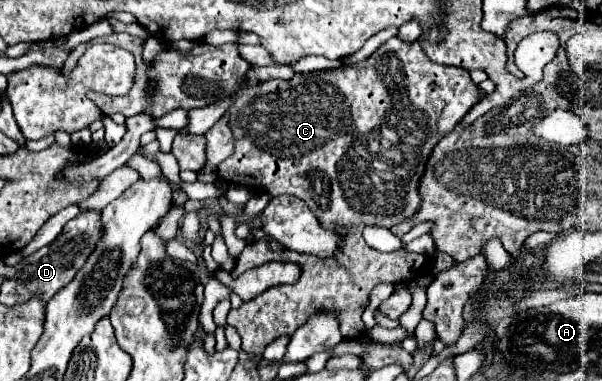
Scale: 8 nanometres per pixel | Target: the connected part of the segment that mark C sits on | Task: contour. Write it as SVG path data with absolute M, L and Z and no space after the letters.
M112 33L106 37L100 37L96 41L102 43L114 43L118 47L128 49L136 57L136 83L132 91L124 97L108 97L90 91L88 97L102 109L104 115L122 113L124 117L130 115L164 115L174 109L198 109L206 107L210 103L216 103L218 99L232 97L232 105L228 107L230 117L230 129L236 143L236 153L230 155L224 163L218 167L218 177L222 181L234 183L234 185L246 185L252 191L266 191L272 197L276 195L294 195L300 197L312 213L316 213L318 221L328 229L342 229L344 245L342 249L330 257L330 259L318 259L314 255L300 255L296 251L284 251L274 253L268 249L264 241L252 241L244 247L240 257L236 259L236 267L232 269L232 277L242 275L248 269L260 267L270 261L282 261L282 263L296 263L300 267L300 279L292 285L276 285L260 293L250 303L242 303L236 311L228 313L228 325L236 327L242 337L242 349L254 355L264 353L266 345L282 335L292 335L304 321L308 321L314 313L332 313L340 323L340 333L344 339L356 339L364 333L362 313L368 305L370 291L382 283L402 283L412 281L424 275L426 257L408 253L408 251L392 251L392 253L380 253L366 245L362 237L362 229L366 225L380 225L380 227L392 227L410 215L418 211L420 195L418 195L418 183L424 173L428 155L432 147L452 131L456 123L462 121L462 117L476 105L484 93L474 85L470 79L470 73L462 67L446 67L432 63L420 43L402 43L400 39L386 41L378 51L372 53L372 57L364 59L362 65L342 65L338 69L318 71L318 73L294 73L292 79L270 79L262 81L254 89L246 89L246 73L252 69L248 61L244 61L238 53L236 43L224 43L224 45L208 45L200 43L194 49L202 49L184 55L178 49L162 49L152 63L146 63L142 57L144 41L138 37L132 37L128 33Z

